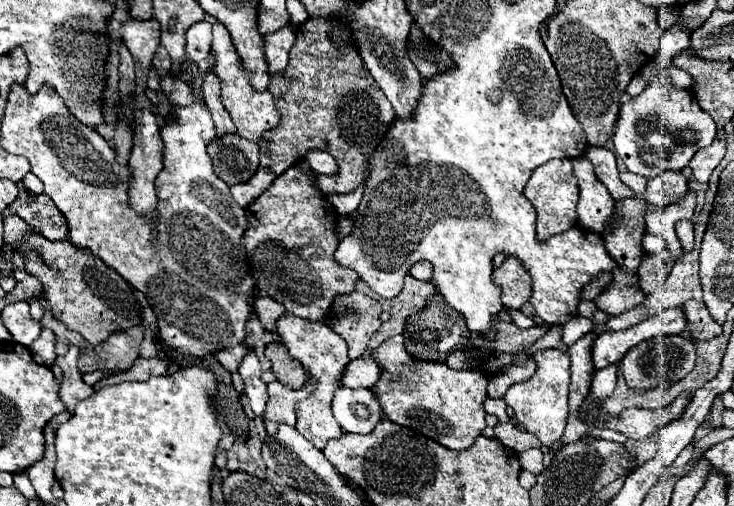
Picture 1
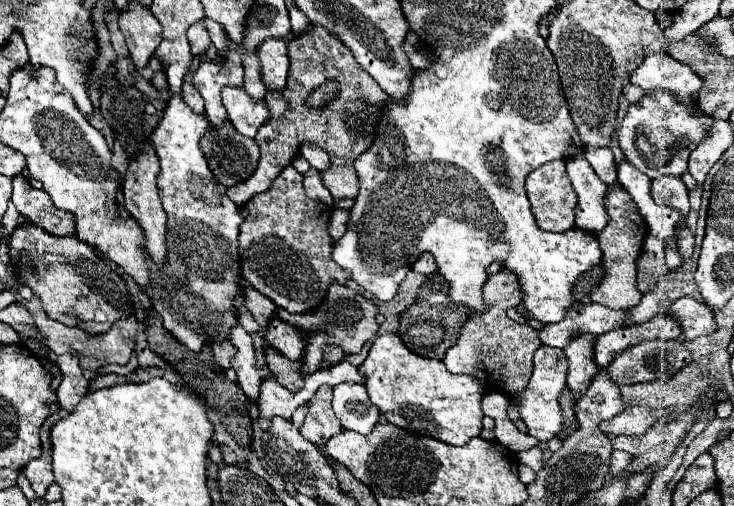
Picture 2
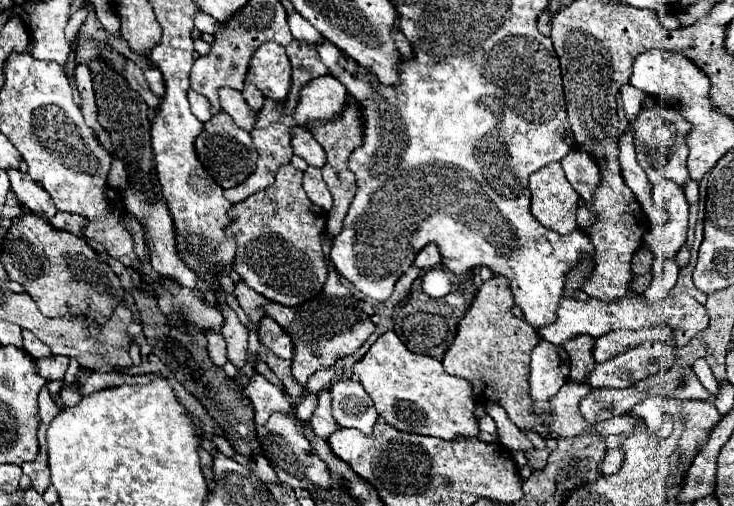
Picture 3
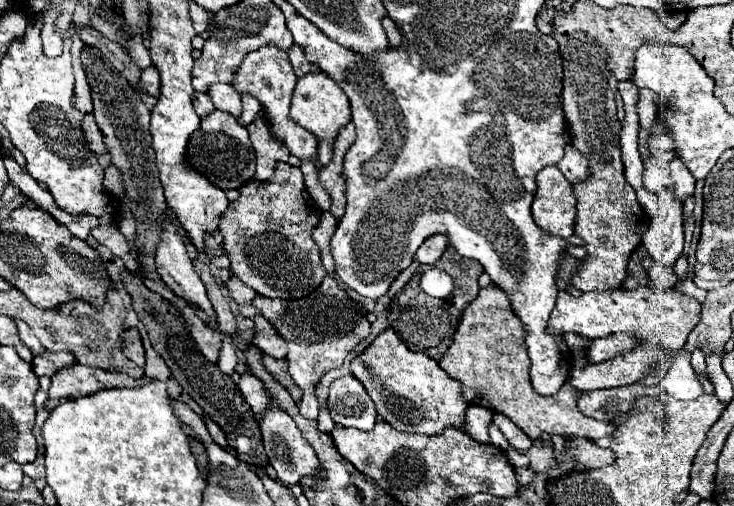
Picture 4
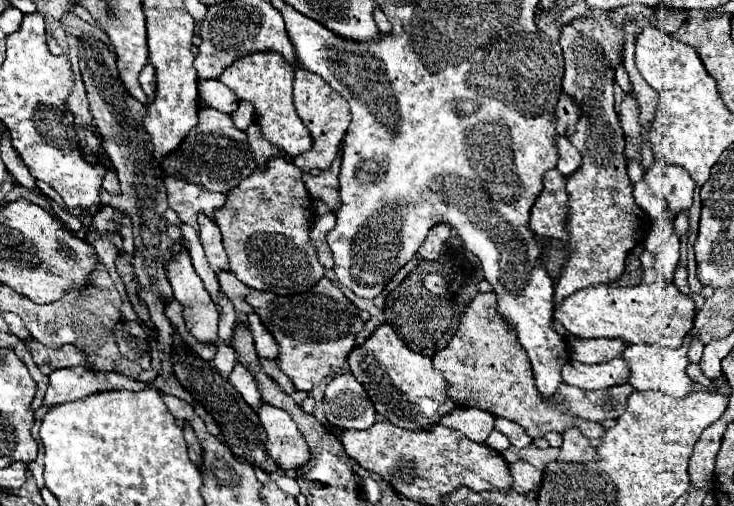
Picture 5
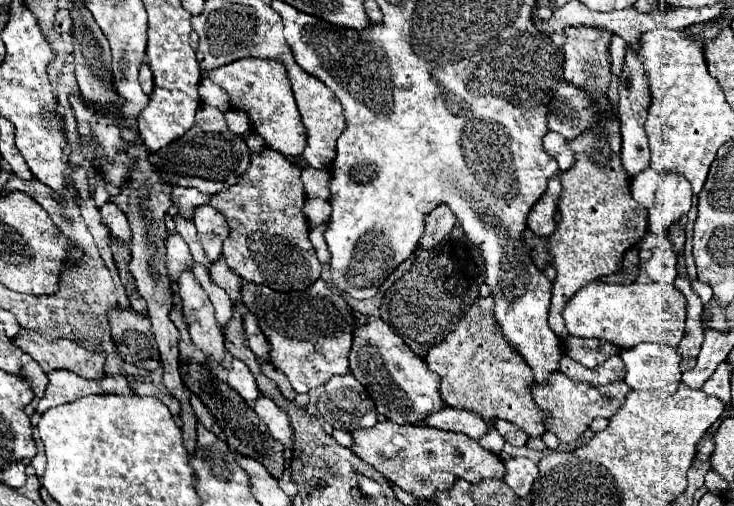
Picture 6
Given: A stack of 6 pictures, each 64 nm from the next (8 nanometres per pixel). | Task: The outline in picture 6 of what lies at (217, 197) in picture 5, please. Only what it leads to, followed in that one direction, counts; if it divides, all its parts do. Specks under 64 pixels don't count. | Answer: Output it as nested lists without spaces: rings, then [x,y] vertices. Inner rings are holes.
[[[174,188],[174,204],[180,206],[180,214],[188,220],[192,218],[192,208],[208,204],[208,198],[210,196],[202,194],[196,188]]]

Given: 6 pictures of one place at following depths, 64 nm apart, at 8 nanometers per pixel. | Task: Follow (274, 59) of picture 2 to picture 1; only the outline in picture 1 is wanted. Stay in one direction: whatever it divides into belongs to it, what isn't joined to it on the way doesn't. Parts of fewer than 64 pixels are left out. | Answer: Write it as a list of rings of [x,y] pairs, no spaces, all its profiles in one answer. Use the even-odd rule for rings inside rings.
[[[286,26],[274,34],[264,36],[264,56],[270,78],[280,76],[288,66],[288,52],[294,44],[294,38],[296,38],[296,30],[292,26]]]

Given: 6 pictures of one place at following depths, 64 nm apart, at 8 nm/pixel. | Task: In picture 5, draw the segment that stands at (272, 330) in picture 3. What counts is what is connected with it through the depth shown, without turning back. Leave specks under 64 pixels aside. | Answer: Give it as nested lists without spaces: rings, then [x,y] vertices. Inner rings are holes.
[[[248,314],[248,326],[250,326],[252,338],[254,338],[254,348],[256,348],[258,356],[260,358],[276,358],[278,344],[266,332],[266,328],[262,326],[262,322],[260,322],[260,318],[256,314]]]

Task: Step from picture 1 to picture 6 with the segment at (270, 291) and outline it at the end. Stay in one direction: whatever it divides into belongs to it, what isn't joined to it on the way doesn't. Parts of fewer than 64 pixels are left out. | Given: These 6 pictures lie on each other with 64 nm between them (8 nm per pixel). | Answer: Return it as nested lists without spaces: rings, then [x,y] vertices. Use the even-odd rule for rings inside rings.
[[[262,148],[260,152],[250,152],[252,160],[244,176],[232,186],[224,188],[224,192],[216,192],[210,196],[210,206],[218,208],[230,226],[230,236],[224,240],[224,258],[226,264],[244,280],[270,286],[280,292],[290,290],[306,290],[320,278],[320,262],[316,252],[308,240],[308,224],[302,216],[302,204],[306,200],[302,182],[300,182],[300,168],[294,166],[286,156],[274,152],[272,148]]]

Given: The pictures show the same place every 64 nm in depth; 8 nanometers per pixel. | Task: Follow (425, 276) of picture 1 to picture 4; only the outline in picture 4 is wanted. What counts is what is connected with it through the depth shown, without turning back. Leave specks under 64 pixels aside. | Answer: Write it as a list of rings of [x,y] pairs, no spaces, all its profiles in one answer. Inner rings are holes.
[[[440,234],[430,236],[430,238],[418,248],[418,252],[416,252],[418,262],[420,262],[420,264],[434,264],[434,262],[442,256],[446,244],[448,244],[448,242],[446,242],[446,236],[440,236]]]

